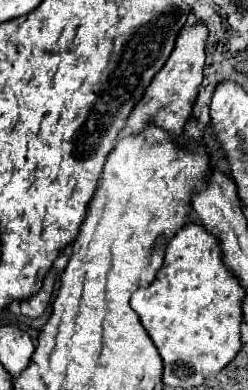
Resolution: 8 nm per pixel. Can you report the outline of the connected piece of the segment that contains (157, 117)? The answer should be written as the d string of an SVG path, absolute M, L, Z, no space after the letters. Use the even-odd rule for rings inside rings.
M193 24L189 28L185 26L181 30L169 60L155 74L155 78L147 86L143 98L133 106L131 114L127 116L127 122L125 122L125 128L123 128L125 134L139 134L139 132L145 130L145 126L155 124L155 126L163 128L169 134L169 138L173 138L173 140L181 136L183 126L191 116L191 108L193 108L193 102L197 98L197 88L203 80L205 40L207 40L207 28L203 24Z

